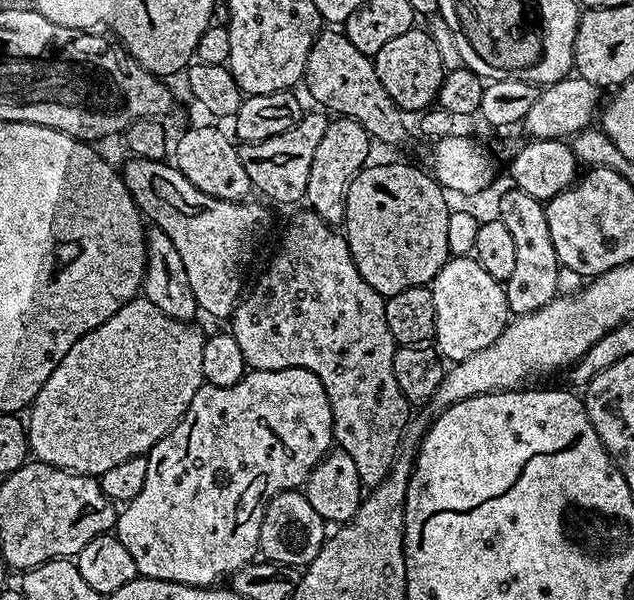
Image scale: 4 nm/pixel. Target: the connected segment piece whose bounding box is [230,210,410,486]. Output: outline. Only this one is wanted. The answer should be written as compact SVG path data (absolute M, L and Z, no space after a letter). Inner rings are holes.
M308 210L305 213L305 216L298 217L285 230L284 237L280 240L280 249L273 254L268 269L257 278L252 293L249 296L247 293L237 303L236 309L233 310L230 317L230 331L232 337L235 338L238 346L242 349L245 365L249 369L257 372L269 372L283 368L301 368L302 370L310 370L317 376L326 390L328 401L332 404L332 434L339 451L350 454L350 458L354 458L354 466L358 466L358 478L361 485L375 486L383 482L386 474L392 468L392 463L396 461L398 455L396 447L399 446L400 435L403 434L404 427L408 424L410 405L394 378L394 354L398 345L396 339L390 334L390 326L386 326L385 297L372 289L370 282L366 282L366 278L362 278L362 274L358 274L358 266L350 254L347 239L333 225L327 224L321 216L317 216L315 212Z

